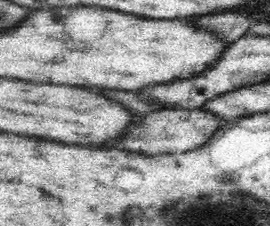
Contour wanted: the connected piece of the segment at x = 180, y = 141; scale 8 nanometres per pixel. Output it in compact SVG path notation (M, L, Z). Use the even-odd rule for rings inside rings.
M165 108L145 114L144 120L137 120L133 126L132 133L129 136L125 136L125 140L113 145L107 145L107 149L129 150L130 152L149 154L149 156L188 152L207 144L226 122L229 121L209 110Z

